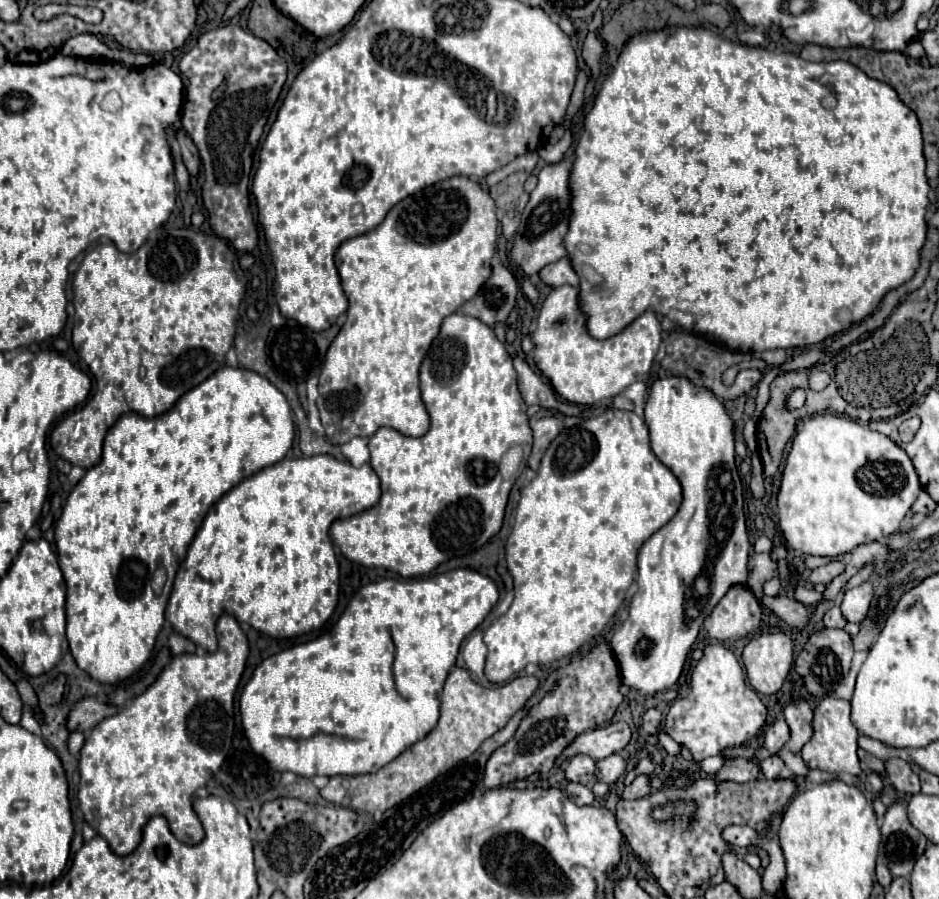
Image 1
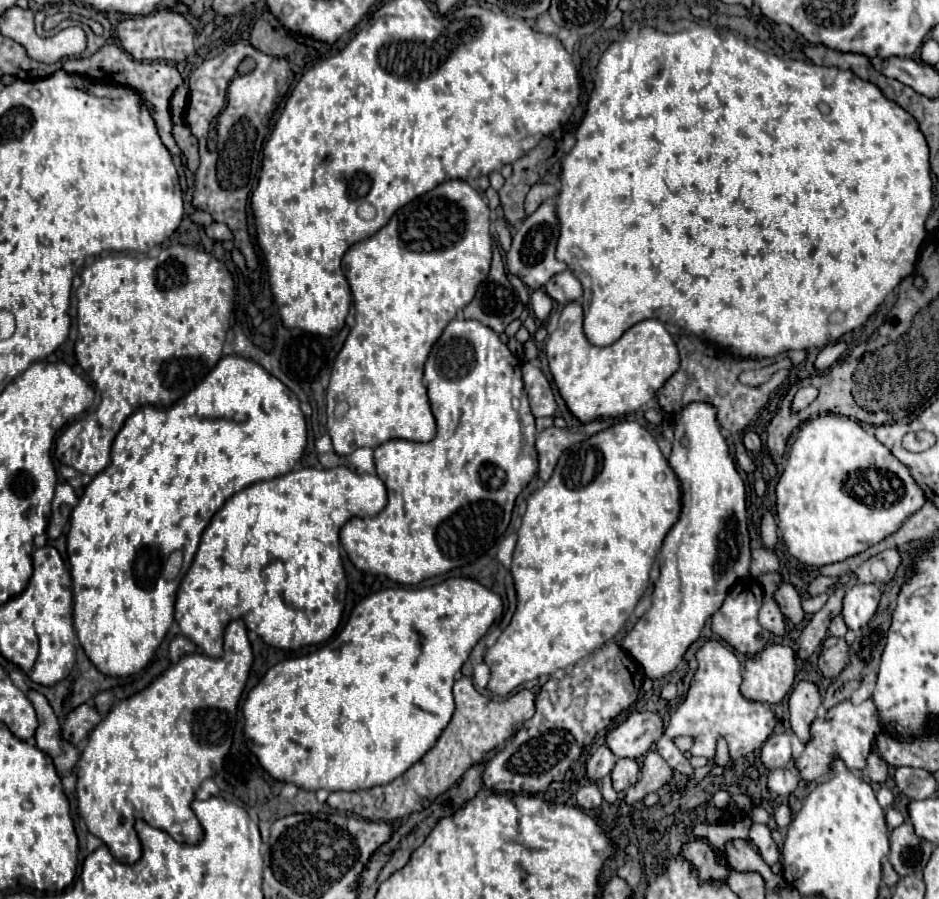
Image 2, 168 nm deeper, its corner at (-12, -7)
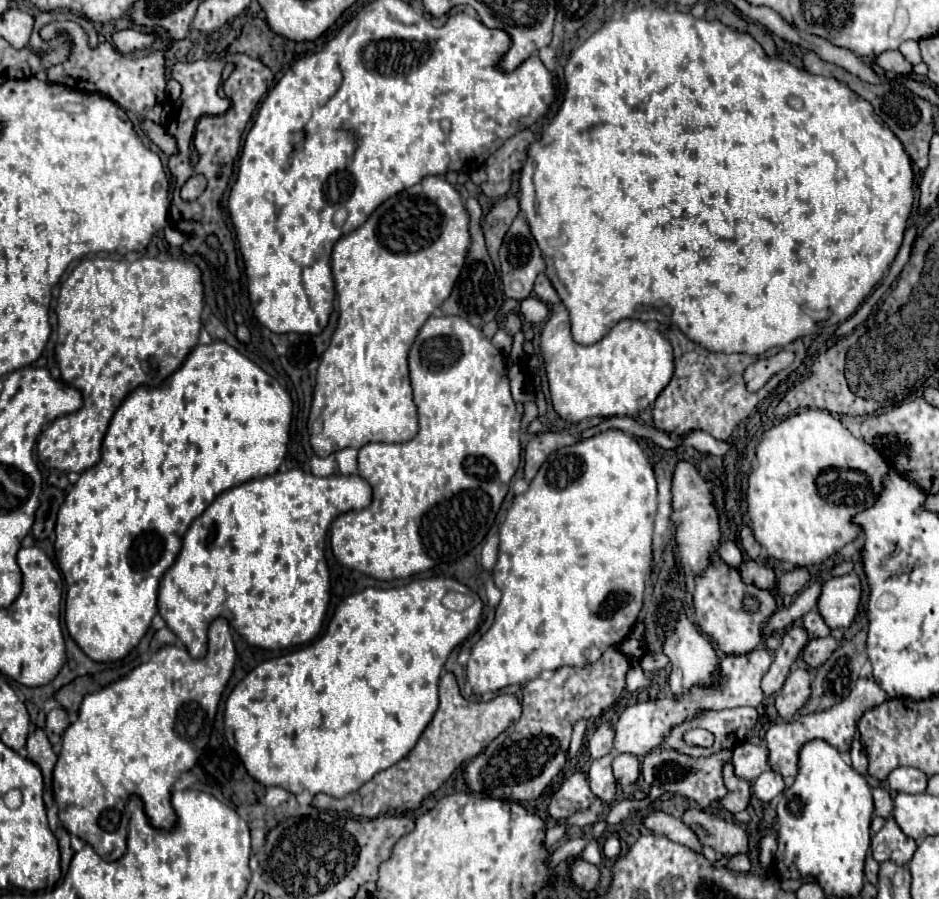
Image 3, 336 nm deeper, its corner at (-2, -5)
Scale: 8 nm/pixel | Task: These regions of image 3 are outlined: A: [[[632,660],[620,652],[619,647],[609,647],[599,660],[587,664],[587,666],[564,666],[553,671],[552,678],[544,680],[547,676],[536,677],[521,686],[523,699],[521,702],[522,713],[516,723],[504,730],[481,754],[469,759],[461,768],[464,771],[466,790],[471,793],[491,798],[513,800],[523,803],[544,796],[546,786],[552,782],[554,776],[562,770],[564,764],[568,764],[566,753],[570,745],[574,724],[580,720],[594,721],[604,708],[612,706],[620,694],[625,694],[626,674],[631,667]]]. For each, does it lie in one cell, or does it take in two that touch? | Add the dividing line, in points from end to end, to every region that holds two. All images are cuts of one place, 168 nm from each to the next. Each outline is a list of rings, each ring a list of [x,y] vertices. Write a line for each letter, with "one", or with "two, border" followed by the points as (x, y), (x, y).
A: one

